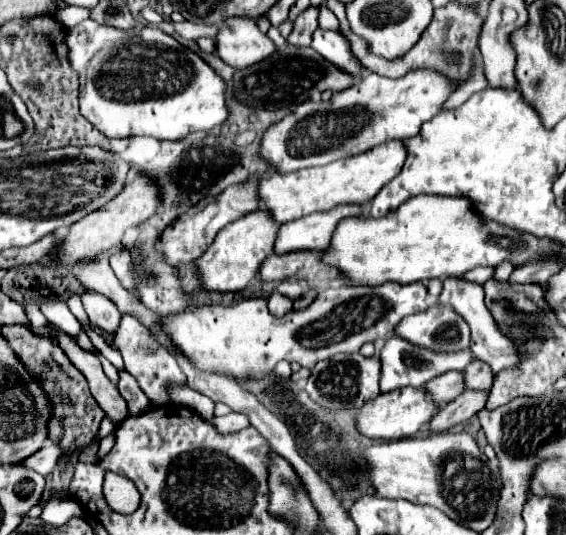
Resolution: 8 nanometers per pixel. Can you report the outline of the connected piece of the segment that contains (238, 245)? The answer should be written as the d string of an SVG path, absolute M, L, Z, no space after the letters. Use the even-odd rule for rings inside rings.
M261 208L251 212L249 216L243 216L237 222L227 224L213 240L209 250L195 262L205 288L217 292L243 290L257 276L261 260L265 260L265 256L273 252L273 240L277 238L277 228L279 224L273 224L273 220L269 220L269 216L261 212Z

